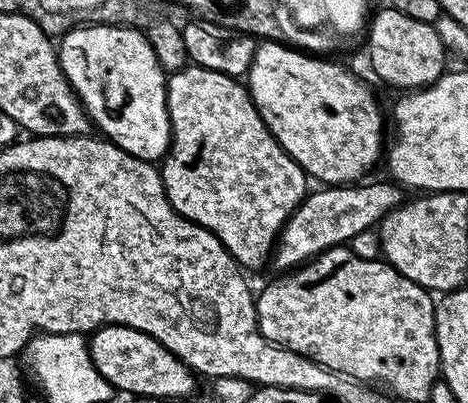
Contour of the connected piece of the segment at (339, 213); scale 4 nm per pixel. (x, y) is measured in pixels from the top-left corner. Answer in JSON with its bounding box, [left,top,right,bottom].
[273,180,404,271]

